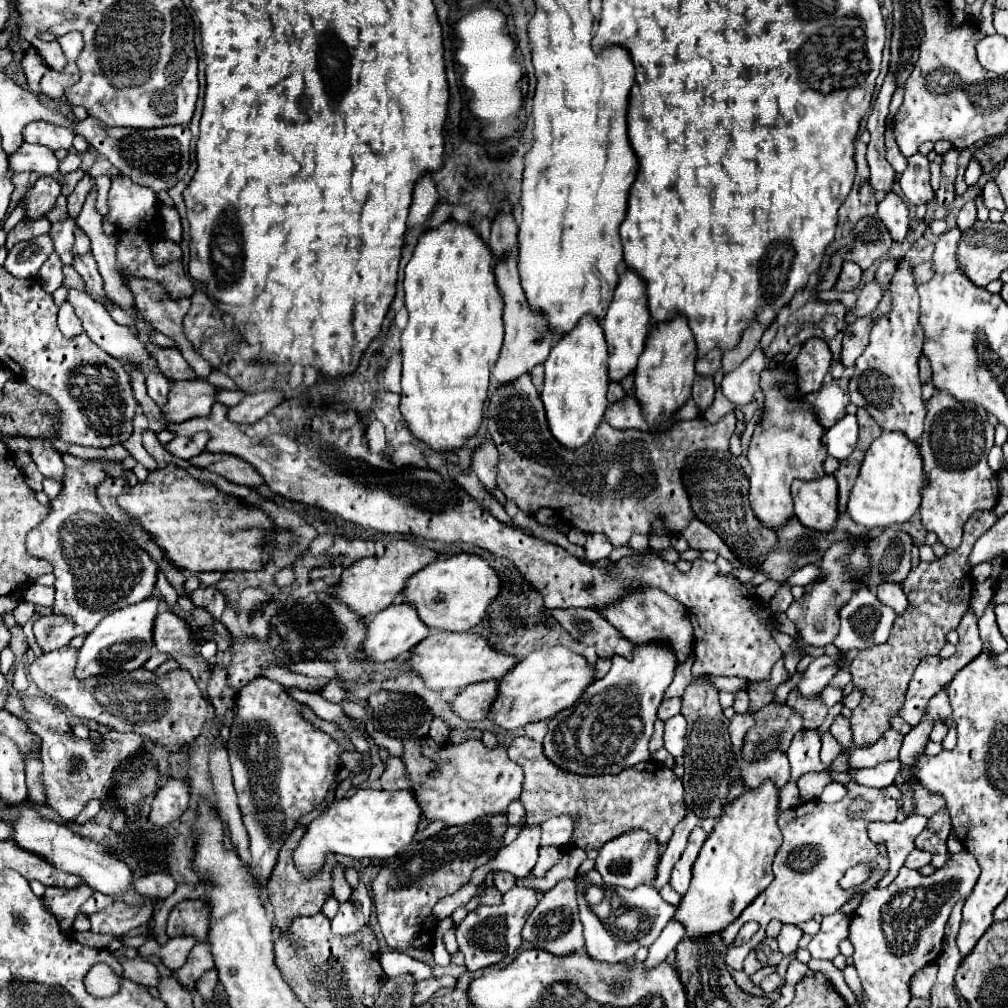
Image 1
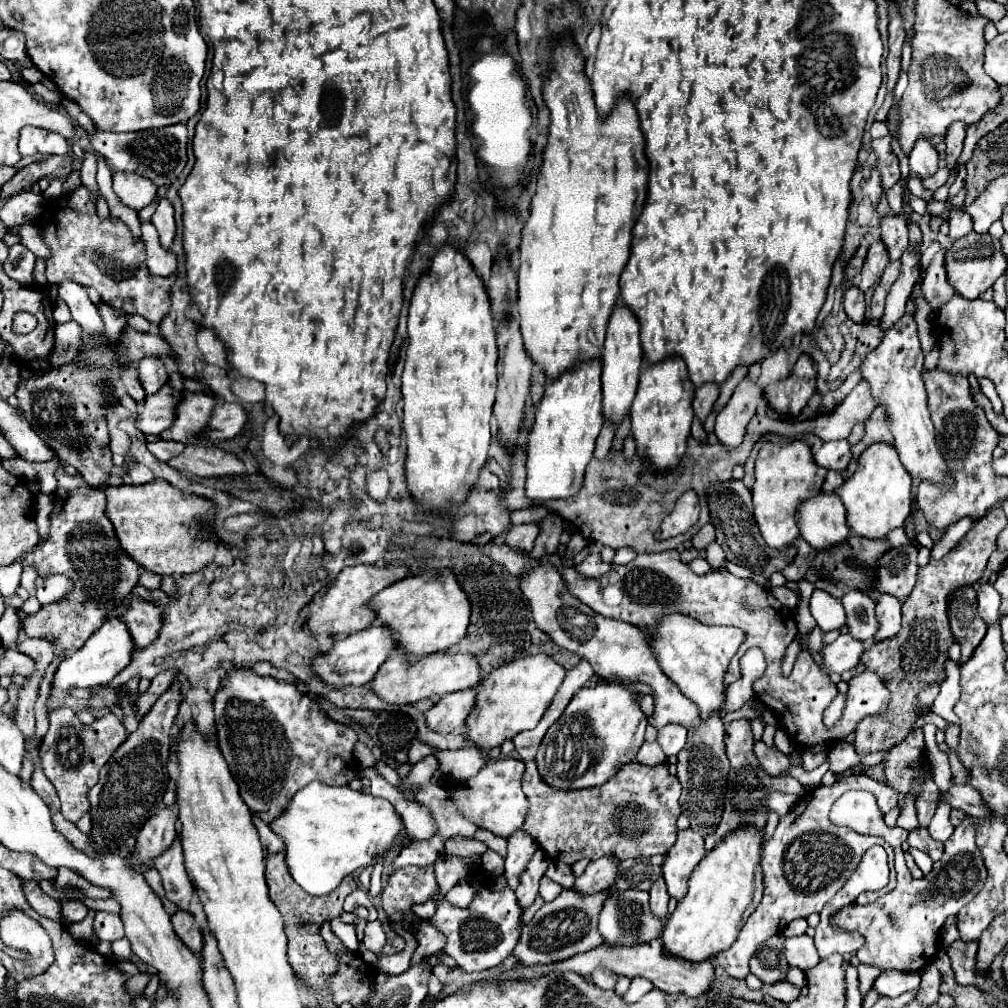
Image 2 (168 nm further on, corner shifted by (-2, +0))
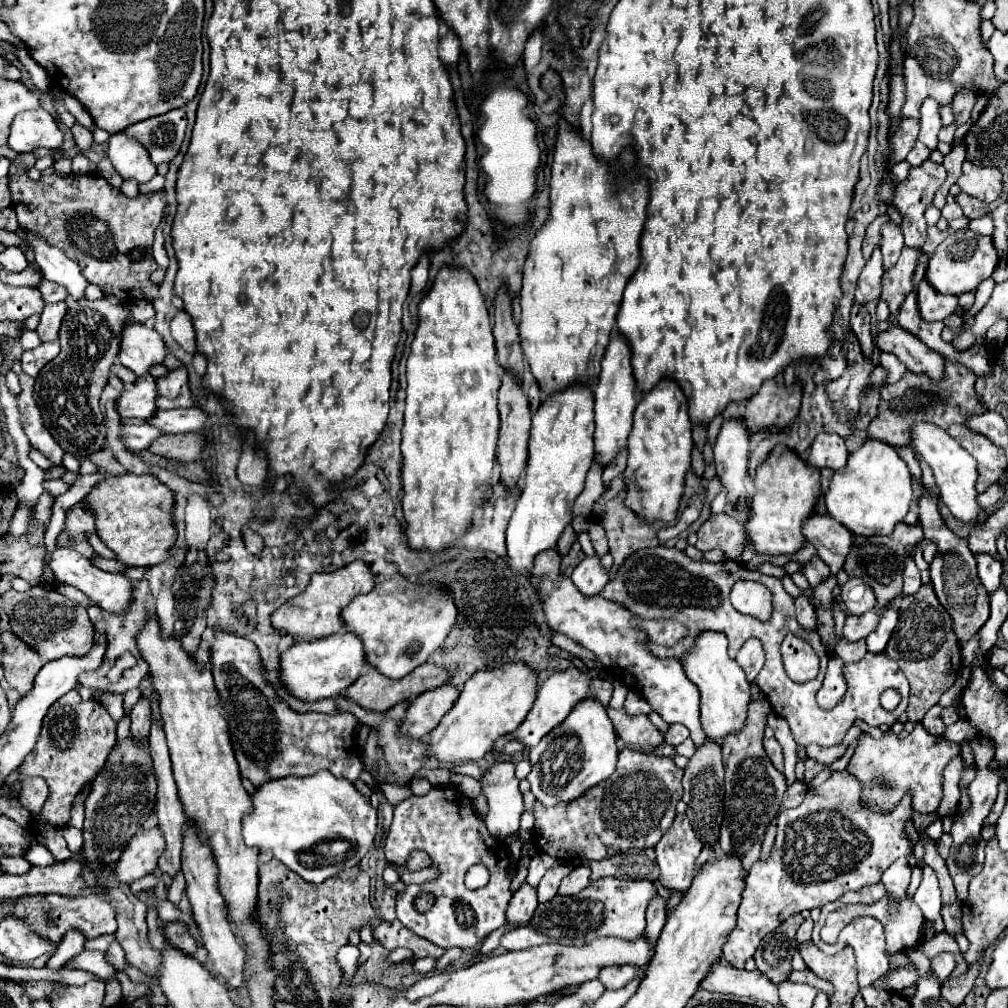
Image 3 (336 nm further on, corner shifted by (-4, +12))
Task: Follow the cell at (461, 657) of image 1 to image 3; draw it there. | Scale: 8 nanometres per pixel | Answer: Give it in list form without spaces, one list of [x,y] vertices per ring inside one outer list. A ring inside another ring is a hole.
[[[432,663],[420,665],[418,669],[414,669],[412,673],[408,673],[406,677],[402,677],[402,679],[398,679],[398,681],[392,681],[392,679],[380,675],[376,669],[366,667],[366,669],[362,671],[362,675],[354,681],[354,685],[350,685],[350,687],[344,691],[344,697],[346,697],[348,701],[360,705],[360,707],[366,709],[366,711],[386,711],[386,709],[394,707],[394,705],[400,703],[400,701],[412,699],[412,697],[416,697],[416,695],[420,695],[420,693],[424,693],[424,691],[430,691],[430,689],[436,689],[436,687],[444,685],[446,679],[448,679],[448,673],[446,673],[444,669],[432,665]]]

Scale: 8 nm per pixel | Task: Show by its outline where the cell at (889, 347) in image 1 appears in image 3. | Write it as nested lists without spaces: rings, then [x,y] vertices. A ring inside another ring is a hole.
[[[932,423],[914,425],[910,447],[912,447],[912,451],[920,453],[922,459],[932,467],[936,485],[940,489],[940,501],[950,509],[950,513],[962,523],[972,523],[972,525],[980,523],[984,511],[976,501],[978,491],[974,485],[978,479],[978,467],[976,467],[974,457],[970,457],[970,453],[966,453],[966,449],[962,449],[958,445],[958,441],[954,441],[944,429],[938,429]]]

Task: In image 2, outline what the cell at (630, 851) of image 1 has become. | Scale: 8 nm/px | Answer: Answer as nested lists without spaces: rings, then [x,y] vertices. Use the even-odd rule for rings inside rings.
[[[600,857],[596,861],[590,861],[586,871],[576,879],[574,889],[584,895],[600,893],[600,891],[612,887],[612,881],[616,881],[618,875],[620,875],[620,859],[618,857]]]

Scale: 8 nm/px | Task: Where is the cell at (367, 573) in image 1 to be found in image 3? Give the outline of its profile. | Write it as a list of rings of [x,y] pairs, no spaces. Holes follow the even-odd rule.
[[[360,559],[332,573],[318,573],[312,577],[308,587],[300,595],[292,597],[270,615],[270,623],[276,631],[282,631],[286,635],[296,635],[298,641],[314,641],[336,633],[344,633],[340,611],[352,601],[352,597],[368,593],[374,587],[374,579],[376,577],[372,575],[370,567]]]

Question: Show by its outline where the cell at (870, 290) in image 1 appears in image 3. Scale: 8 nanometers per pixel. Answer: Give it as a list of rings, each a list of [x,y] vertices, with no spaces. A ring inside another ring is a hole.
[[[904,247],[898,263],[890,271],[884,273],[884,277],[882,277],[882,299],[888,303],[890,313],[896,313],[902,307],[906,295],[910,295],[914,291],[912,277],[914,277],[914,271],[918,267],[920,257],[922,257],[920,249]]]

